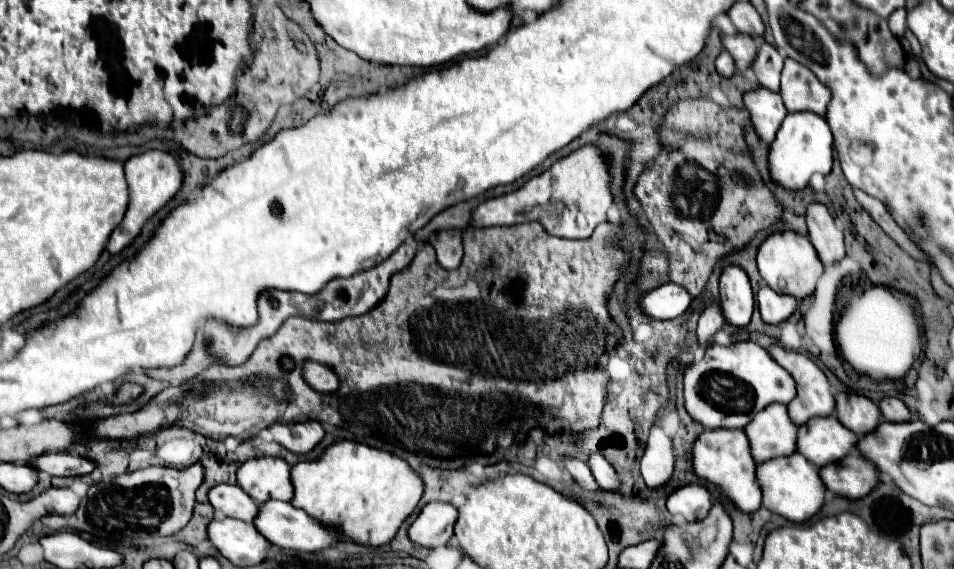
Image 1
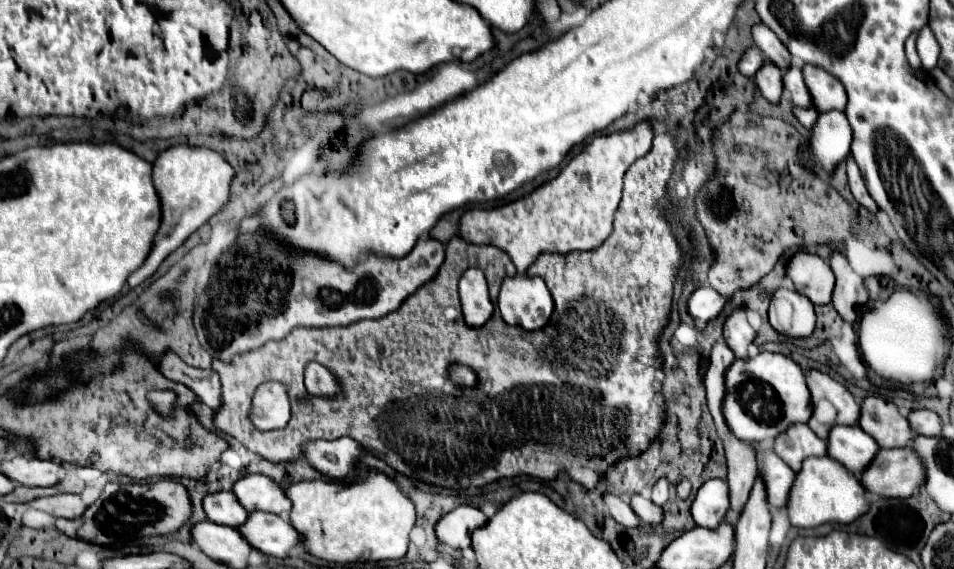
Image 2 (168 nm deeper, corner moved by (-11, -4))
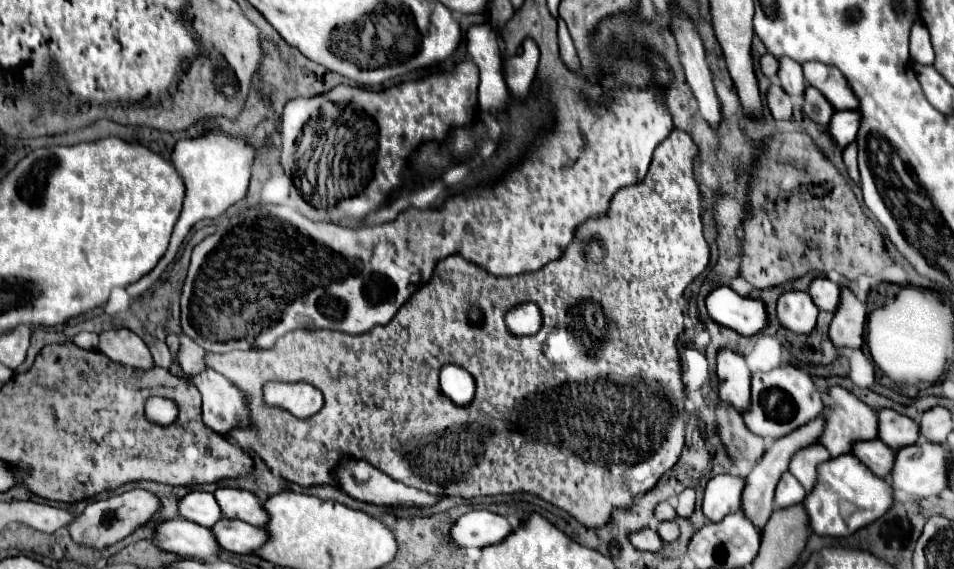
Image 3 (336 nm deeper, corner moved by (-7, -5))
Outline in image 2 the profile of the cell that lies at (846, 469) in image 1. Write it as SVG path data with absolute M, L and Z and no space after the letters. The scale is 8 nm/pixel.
M912 446L880 450L860 482L868 492L882 496L912 496L924 484L924 464Z

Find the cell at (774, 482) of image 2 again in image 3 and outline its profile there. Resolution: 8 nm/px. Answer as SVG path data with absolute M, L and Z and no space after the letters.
M786 471L786 473L782 475L782 479L778 481L778 485L776 485L774 503L776 503L776 507L780 507L780 509L792 507L792 505L802 503L804 495L806 495L804 487L796 481L796 477L794 477L790 471Z

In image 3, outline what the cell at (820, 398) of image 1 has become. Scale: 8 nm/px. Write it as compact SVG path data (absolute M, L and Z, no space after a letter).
M828 387L832 405L826 413L820 443L832 457L848 453L852 441L876 437L876 411L842 387Z

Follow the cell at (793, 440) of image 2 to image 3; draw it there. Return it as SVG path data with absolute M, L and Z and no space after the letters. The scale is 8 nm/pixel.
M820 443L802 447L796 451L796 455L790 461L790 473L800 481L800 485L806 491L810 491L812 485L816 483L816 467L828 459L830 459L830 453Z

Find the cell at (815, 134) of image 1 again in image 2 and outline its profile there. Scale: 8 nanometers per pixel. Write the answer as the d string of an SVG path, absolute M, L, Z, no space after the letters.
M838 110L822 112L816 126L812 128L812 138L800 156L810 168L824 168L824 172L830 174L834 166L848 156L850 144L852 128L846 114Z

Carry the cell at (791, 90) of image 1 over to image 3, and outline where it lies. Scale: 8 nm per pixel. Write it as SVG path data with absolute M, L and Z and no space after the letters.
M804 63L804 79L808 85L816 87L824 97L828 97L830 105L836 111L852 111L858 107L858 101L848 87L844 75L830 65L824 63Z

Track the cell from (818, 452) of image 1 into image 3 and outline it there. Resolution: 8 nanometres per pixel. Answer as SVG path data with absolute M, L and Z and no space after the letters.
M880 439L872 441L856 441L852 443L852 455L864 463L876 477L888 477L892 469L892 457L894 449L884 445Z

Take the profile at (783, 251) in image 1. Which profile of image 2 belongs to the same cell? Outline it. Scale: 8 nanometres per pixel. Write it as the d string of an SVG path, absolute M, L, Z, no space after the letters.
M800 252L788 262L786 272L788 272L788 278L794 282L794 288L798 292L802 292L804 296L808 296L812 300L812 304L830 304L832 290L834 290L834 272L828 262L824 262L822 258L818 258L814 254Z

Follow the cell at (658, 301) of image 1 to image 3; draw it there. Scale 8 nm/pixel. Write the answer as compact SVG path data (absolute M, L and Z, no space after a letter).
M716 287L706 295L710 319L742 335L754 335L766 325L766 309L760 299L742 297L730 287Z

